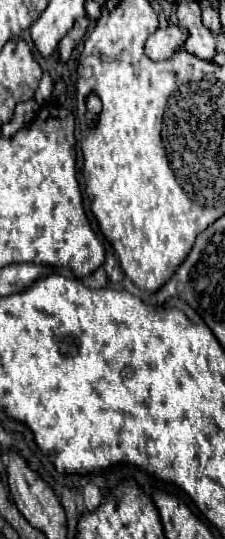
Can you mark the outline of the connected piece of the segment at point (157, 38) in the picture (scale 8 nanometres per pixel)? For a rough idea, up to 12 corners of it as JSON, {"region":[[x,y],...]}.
{"region":[[157,28],[145,44],[151,60],[165,60],[183,48],[185,32]]}

